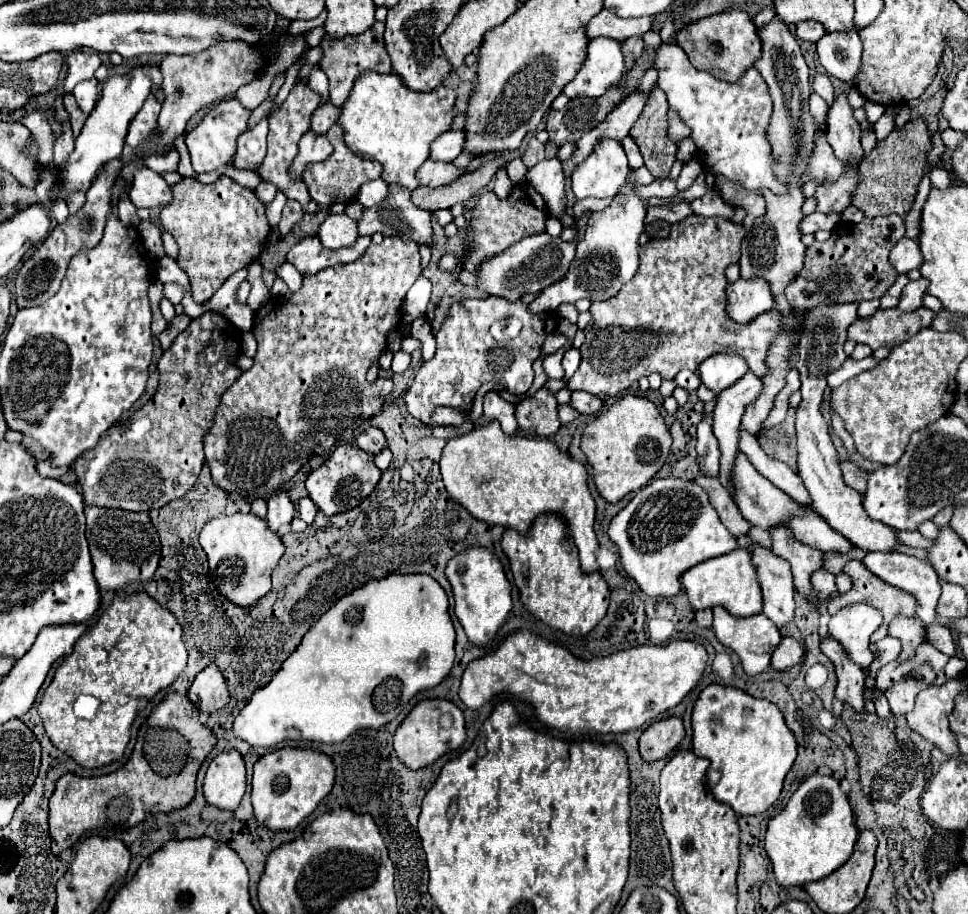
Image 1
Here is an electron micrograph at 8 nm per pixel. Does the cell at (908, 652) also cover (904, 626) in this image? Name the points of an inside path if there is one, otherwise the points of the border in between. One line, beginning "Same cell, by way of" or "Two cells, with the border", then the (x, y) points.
Same cell, by way of (905, 639)

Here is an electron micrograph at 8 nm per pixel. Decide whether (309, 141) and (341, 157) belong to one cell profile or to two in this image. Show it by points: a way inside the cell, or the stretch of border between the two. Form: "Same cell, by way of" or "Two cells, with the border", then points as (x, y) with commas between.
Two cells, with the border (303, 182), (305, 169), (313, 163), (323, 162), (333, 152), (333, 146), (327, 139), (326, 134)

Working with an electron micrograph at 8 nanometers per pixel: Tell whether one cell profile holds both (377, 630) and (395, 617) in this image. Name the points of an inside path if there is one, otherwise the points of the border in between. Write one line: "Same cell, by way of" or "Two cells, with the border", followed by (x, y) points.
Same cell, by way of (386, 623)

